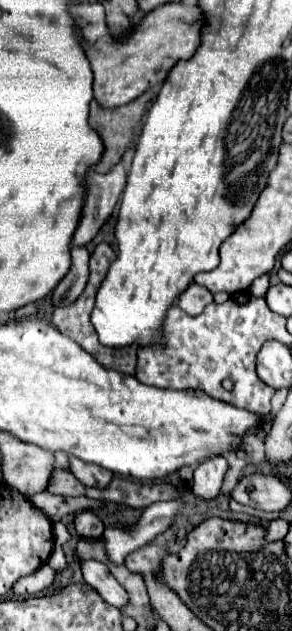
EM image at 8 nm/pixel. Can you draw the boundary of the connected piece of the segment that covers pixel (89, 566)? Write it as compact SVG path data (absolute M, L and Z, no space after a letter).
M85 560L81 564L85 582L97 590L99 596L103 596L103 600L115 608L125 608L129 604L129 596L125 592L125 588L111 576L111 572L107 572L105 564L99 564L97 560Z

